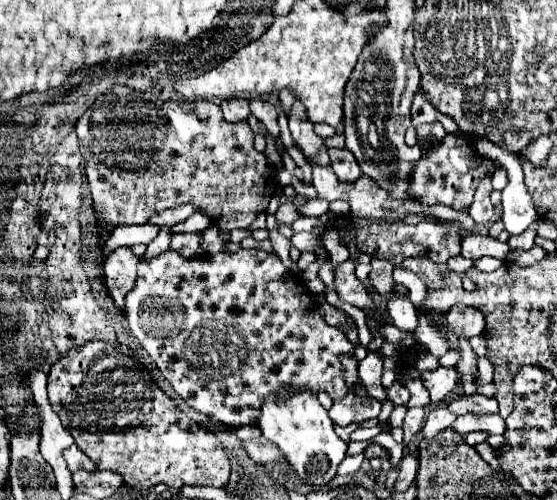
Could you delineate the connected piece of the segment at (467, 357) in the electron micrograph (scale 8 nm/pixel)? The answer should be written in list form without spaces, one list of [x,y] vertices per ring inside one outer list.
[[[459,338],[459,340],[457,340],[457,346],[459,346],[459,352],[461,352],[461,360],[457,362],[455,370],[457,370],[459,382],[463,384],[465,394],[473,394],[473,392],[477,390],[477,384],[475,384],[477,354],[475,354],[473,348],[469,346],[469,340],[467,340],[467,338]]]

